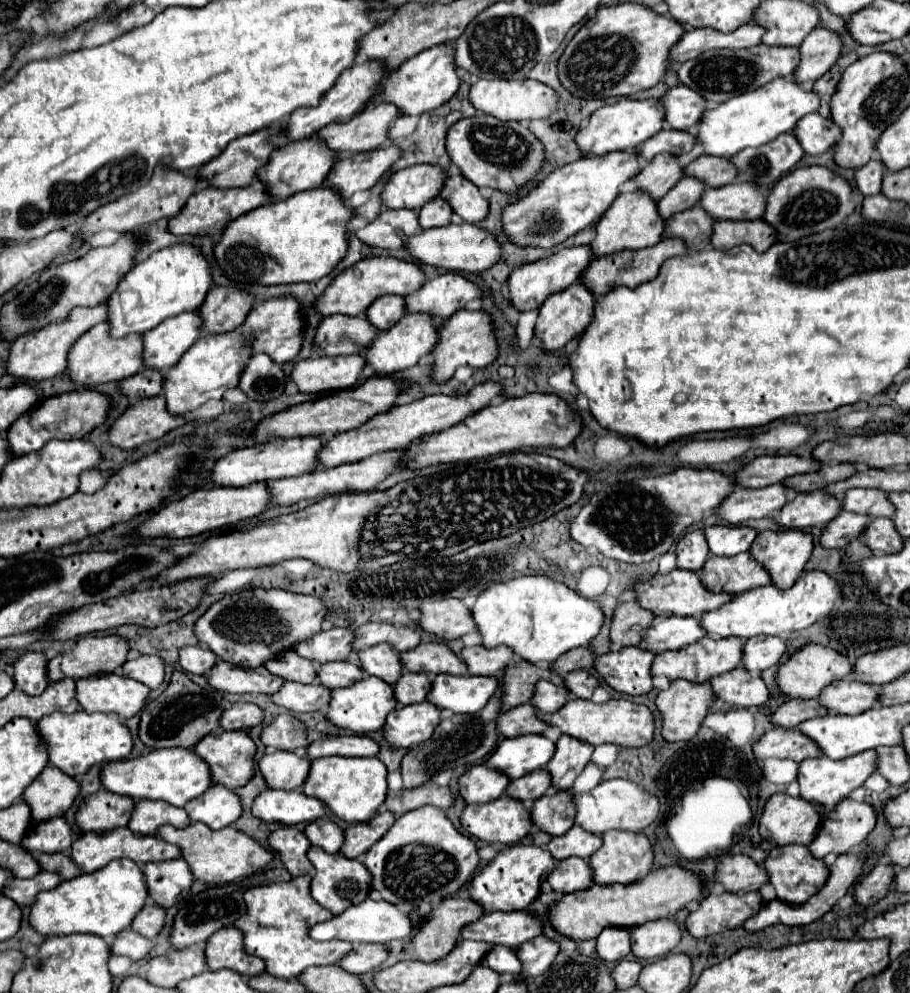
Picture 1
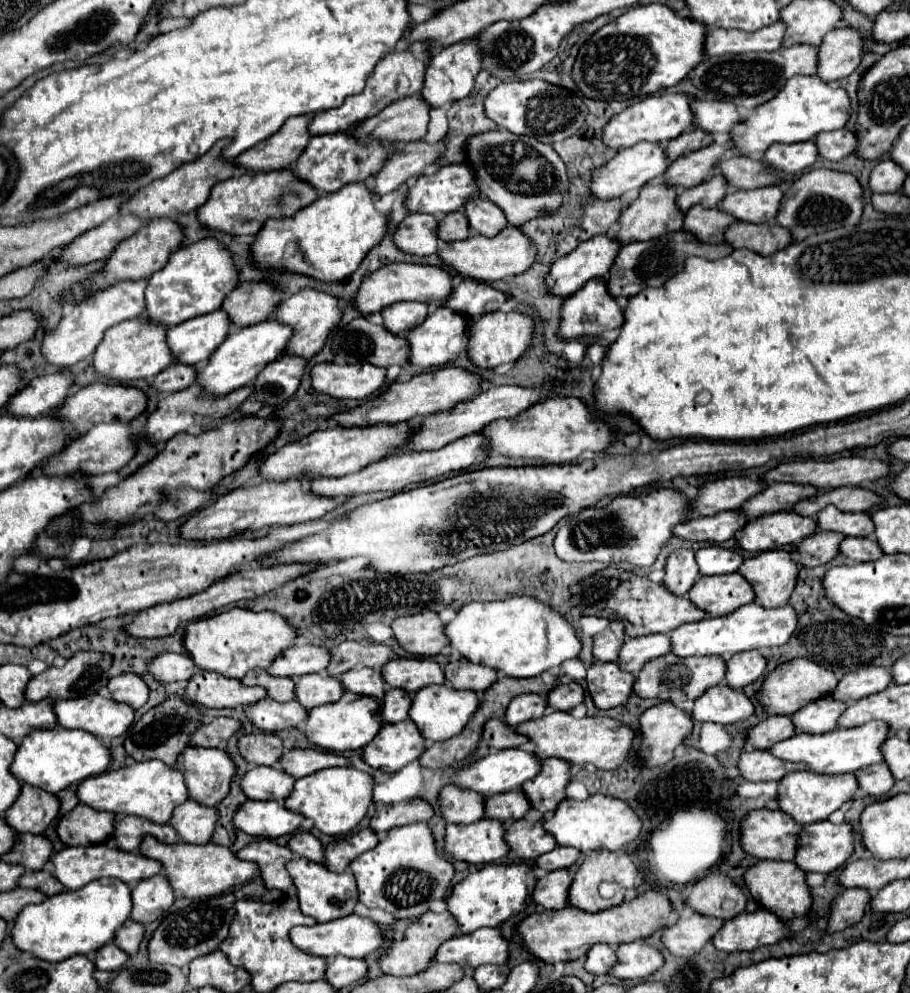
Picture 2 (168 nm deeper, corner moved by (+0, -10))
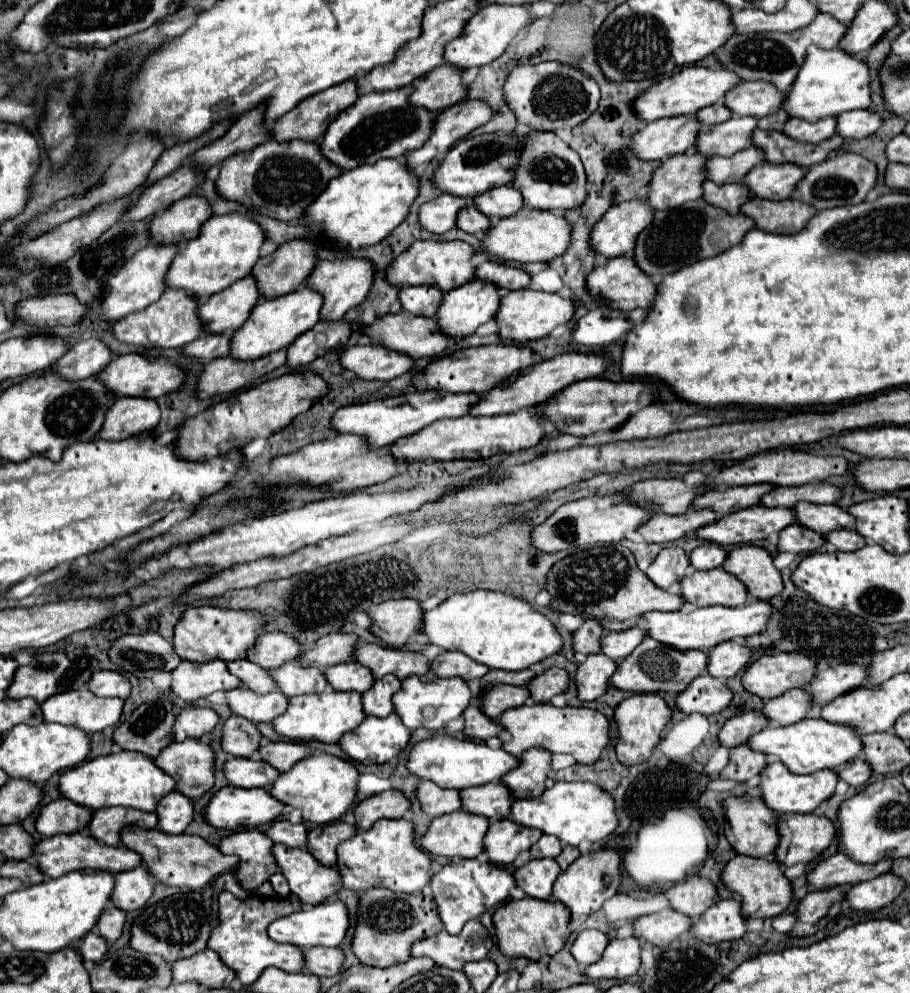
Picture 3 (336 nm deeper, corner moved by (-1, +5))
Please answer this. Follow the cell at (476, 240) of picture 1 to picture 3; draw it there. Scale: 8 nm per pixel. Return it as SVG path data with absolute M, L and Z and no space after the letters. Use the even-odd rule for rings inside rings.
M524 206L518 214L496 220L492 228L486 232L488 238L484 238L482 248L506 262L520 262L520 264L552 262L554 258L562 256L568 250L570 232L572 232L572 226L562 214L556 214L550 210L532 210Z

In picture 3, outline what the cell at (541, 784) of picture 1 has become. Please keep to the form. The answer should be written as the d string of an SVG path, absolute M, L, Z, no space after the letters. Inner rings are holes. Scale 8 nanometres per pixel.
M500 782L466 788L460 792L462 810L468 814L478 814L488 820L504 820L510 816L512 794Z

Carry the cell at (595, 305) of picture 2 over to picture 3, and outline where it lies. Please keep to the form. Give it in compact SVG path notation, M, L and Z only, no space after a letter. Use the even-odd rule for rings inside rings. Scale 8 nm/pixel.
M618 256L618 258L610 258L606 266L594 268L594 272L588 276L588 290L592 296L600 296L600 298L608 300L612 308L630 312L634 308L646 308L654 302L656 284L650 280L650 276L646 276L638 268L638 264L632 256Z

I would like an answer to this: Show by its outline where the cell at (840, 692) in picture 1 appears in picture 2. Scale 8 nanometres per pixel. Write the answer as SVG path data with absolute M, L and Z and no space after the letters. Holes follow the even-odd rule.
M831 697L817 699L793 715L793 725L803 733L827 733L837 729L839 715L845 713L847 703Z

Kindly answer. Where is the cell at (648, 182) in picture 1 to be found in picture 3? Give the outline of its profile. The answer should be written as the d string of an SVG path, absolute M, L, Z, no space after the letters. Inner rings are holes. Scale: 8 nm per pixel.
M732 116L718 126L702 126L698 152L706 158L732 156L750 146L750 132L758 126L756 116Z

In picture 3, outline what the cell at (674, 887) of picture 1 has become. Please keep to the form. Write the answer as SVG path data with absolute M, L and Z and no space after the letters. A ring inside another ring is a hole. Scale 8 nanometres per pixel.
M522 898L522 900L510 900L496 908L492 916L494 932L498 938L498 950L508 958L528 958L528 960L540 960L542 956L552 956L558 950L562 950L568 932L568 920L570 912L560 902L542 902L534 898Z

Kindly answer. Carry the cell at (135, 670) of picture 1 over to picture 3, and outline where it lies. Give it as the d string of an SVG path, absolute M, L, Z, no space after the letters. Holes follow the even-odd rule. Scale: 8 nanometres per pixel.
M98 670L88 682L88 690L96 696L104 698L126 698L130 694L130 682L118 674L118 672L108 672L108 670Z

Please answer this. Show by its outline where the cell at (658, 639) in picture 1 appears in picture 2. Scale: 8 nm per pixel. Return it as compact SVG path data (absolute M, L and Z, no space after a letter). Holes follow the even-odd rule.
M665 633L633 637L633 639L627 639L625 645L621 647L617 663L621 663L621 669L625 669L625 671L639 673L647 661L667 655L669 651L671 651L669 635L665 635Z

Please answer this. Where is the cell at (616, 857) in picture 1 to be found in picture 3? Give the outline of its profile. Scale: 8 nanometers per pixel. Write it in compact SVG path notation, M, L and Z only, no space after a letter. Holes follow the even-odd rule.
M596 850L596 852L576 858L568 866L568 870L558 876L554 890L552 890L552 900L562 902L570 910L570 924L572 924L580 916L588 916L600 910L602 904L618 892L620 882L622 882L620 854L616 850Z

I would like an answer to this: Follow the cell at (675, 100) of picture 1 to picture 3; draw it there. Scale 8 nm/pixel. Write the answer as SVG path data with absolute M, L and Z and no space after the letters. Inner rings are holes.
M740 82L726 94L726 106L734 114L762 118L780 110L784 98L786 94L778 92L778 88L774 88L774 84L770 82Z

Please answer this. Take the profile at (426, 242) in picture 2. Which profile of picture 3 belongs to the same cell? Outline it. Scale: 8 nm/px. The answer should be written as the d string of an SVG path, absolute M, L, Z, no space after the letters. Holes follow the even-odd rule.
M442 194L432 202L426 202L420 208L420 224L434 232L442 234L456 226L456 216L462 208L472 204L472 198L460 198L454 194Z

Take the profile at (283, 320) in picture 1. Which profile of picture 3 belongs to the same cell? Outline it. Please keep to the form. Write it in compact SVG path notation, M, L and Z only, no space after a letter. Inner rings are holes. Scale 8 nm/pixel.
M342 258L342 260L320 260L314 272L308 278L308 288L322 292L324 306L322 306L322 320L338 320L350 308L362 304L372 288L374 282L374 264L364 258Z

